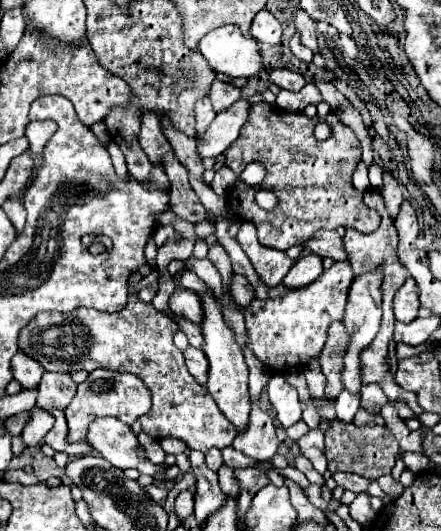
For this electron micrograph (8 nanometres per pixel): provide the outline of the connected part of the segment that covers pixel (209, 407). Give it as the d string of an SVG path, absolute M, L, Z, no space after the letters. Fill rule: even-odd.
M130 293L126 307L118 313L106 313L88 307L78 307L72 313L38 313L20 331L18 345L26 355L42 363L46 371L90 373L100 367L138 375L152 391L151 409L140 417L142 431L146 435L154 437L156 441L164 437L176 437L182 439L190 449L198 449L202 453L212 447L224 449L232 445L238 431L226 417L222 417L208 389L192 381L192 375L184 365L184 355L172 341L176 331L180 331L180 325L170 313L158 311L152 303L140 301L138 293Z

